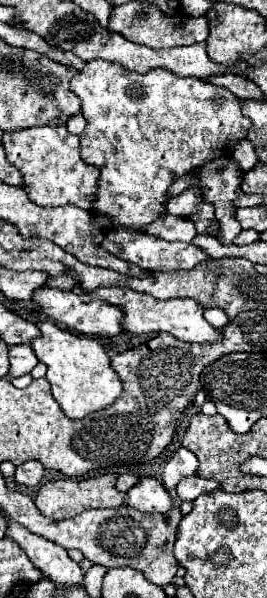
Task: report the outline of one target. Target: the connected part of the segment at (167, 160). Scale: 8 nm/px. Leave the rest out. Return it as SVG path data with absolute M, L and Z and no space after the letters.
M91 60L75 74L71 88L79 96L87 120L85 130L79 136L81 156L87 164L95 164L101 170L95 212L113 220L111 226L115 228L127 226L141 230L141 226L157 220L167 210L167 188L173 180L213 158L231 156L235 148L233 144L243 140L251 128L251 120L241 114L239 100L229 90L193 76L177 76L167 70L137 74L115 62Z

